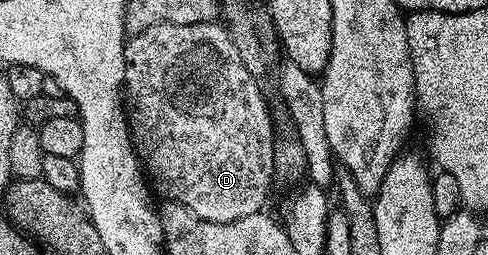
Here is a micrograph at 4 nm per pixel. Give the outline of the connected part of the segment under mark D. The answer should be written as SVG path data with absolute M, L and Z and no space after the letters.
M157 24L127 39L124 58L124 107L130 121L130 137L153 191L212 222L232 222L263 211L270 196L270 183L276 180L274 124L262 97L263 89L248 74L223 25Z

